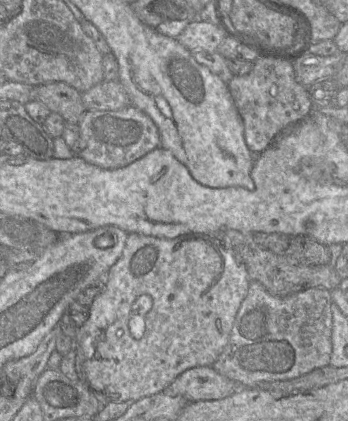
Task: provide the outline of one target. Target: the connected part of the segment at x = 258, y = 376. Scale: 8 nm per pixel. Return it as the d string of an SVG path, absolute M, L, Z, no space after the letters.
M251 281L236 315L229 341L212 367L240 386L251 387L294 379L329 365L332 354L332 304L331 290L326 288L309 287L279 297L269 293L260 282Z

